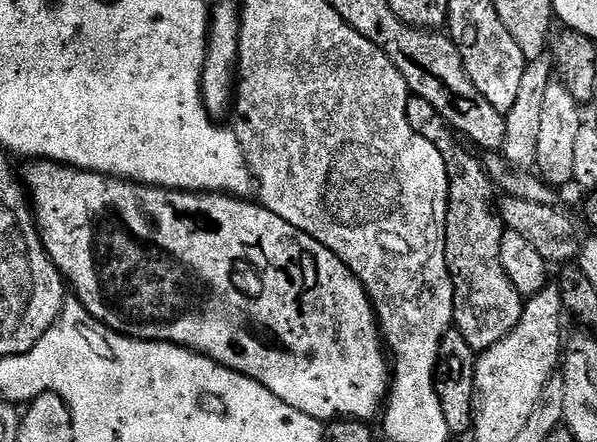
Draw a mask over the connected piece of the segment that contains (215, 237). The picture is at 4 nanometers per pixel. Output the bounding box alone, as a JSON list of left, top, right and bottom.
[25,160,392,424]

